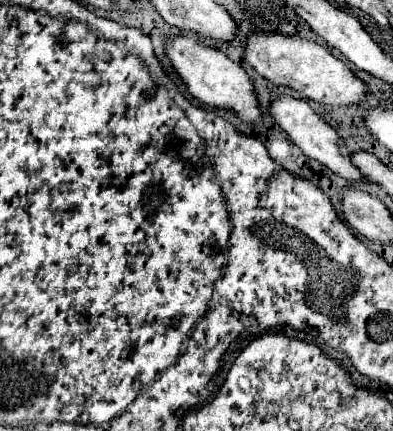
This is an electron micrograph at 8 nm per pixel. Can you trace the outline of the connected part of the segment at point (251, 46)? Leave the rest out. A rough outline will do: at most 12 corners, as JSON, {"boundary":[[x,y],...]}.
{"boundary":[[253,33],[245,61],[321,105],[361,105],[367,85],[329,49]]}

